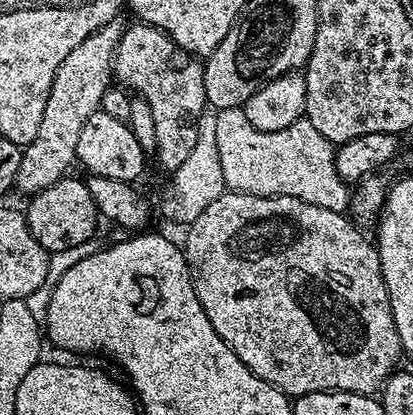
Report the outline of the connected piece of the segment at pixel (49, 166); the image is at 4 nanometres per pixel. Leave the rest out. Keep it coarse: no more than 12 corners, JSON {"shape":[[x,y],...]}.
{"shape":[[121,19],[74,47],[52,82],[17,191],[75,167],[84,122],[112,86]]}

